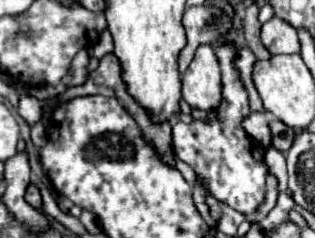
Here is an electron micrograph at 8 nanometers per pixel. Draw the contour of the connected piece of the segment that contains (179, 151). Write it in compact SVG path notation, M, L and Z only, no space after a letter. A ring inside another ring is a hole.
M222 44L220 48L216 48L216 56L220 60L222 84L224 84L222 106L218 106L216 110L218 116L214 116L210 124L202 120L194 120L192 124L178 122L172 128L172 148L174 154L182 162L192 166L198 178L204 180L208 192L214 194L214 198L222 200L224 204L242 214L252 214L254 206L260 206L264 200L268 166L264 162L262 146L256 144L256 140L250 138L240 126L242 118L250 114L250 106L248 106L248 94L234 66L236 50L232 44Z

